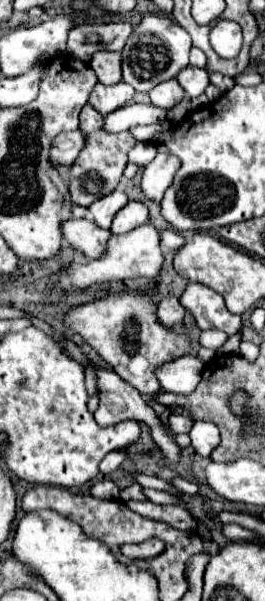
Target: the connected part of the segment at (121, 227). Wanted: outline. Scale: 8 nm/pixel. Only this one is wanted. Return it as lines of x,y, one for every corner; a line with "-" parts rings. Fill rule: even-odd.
129,200
129,202
115,214
111,232
113,232
113,234
127,234
127,232
135,230
137,226
145,224
145,222
147,222
147,216
149,216
149,210
147,210
145,204

